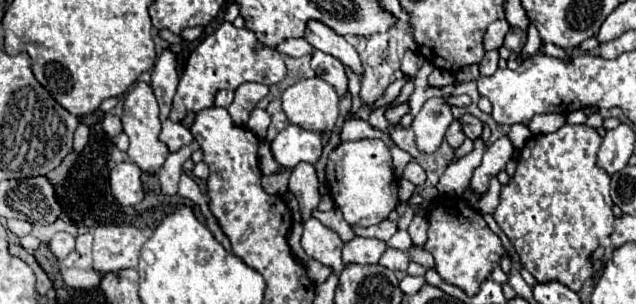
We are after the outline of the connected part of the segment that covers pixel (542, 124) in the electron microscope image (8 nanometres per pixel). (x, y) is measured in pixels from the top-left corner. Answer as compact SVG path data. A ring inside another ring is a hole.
M539 114L529 122L529 130L533 134L549 134L549 132L557 132L563 124L567 122L567 118L563 114Z

